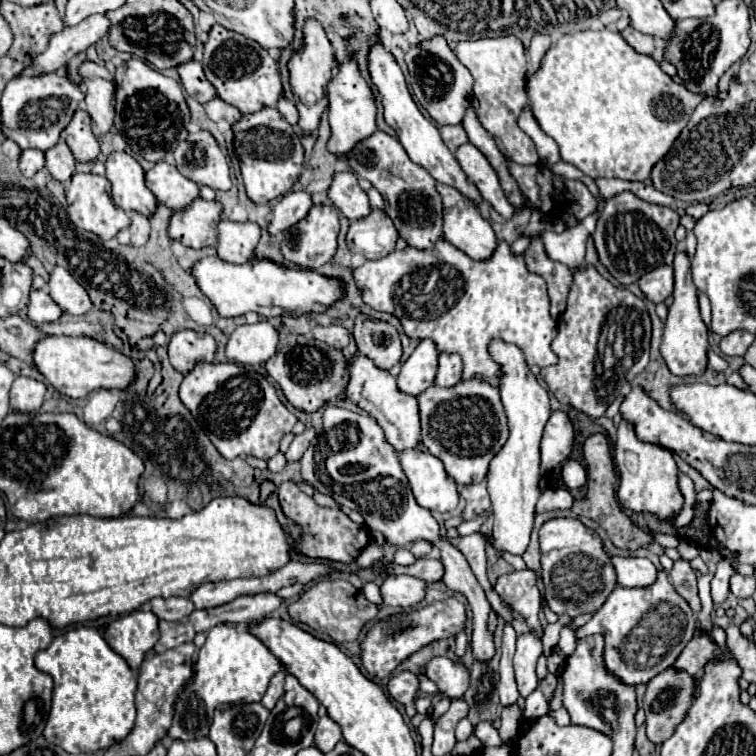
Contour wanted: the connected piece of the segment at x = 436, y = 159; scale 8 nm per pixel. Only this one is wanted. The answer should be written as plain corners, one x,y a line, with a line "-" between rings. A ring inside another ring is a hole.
372,37
370,41
370,49
368,49
368,71
370,71
370,77
372,77
372,83
376,85
378,89
378,95
380,95
380,101
382,101
382,107
384,107
384,121
398,133
398,141
402,143
402,147
406,149
408,157
424,167
438,183
446,183
454,189
458,189
462,195
466,195
470,201
474,203
480,203
482,197
478,193
478,189
466,179
464,171
460,169
456,157
448,151
448,147
444,145
440,133
438,133
438,127
432,125
422,113
420,109
416,107
412,95
408,93
408,85
406,85
406,79
404,79
404,73
402,69
398,67
394,55
378,41

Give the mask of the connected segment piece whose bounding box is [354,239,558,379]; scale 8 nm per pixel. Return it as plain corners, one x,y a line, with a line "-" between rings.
440,239
432,249
418,251
406,247
404,251
394,251
388,257
366,261
362,267
354,269
358,287
362,287
364,303
376,311
396,315
408,337
432,339
438,351
454,351
462,357
464,371
462,379
472,379
474,375
498,377
498,365
488,355
488,341
500,337
506,343
514,343
522,349
528,365
548,367
558,363
558,355
552,351
554,335
558,335
556,321
550,317
550,301
546,293
546,283
540,275
532,275
522,255
512,255
506,243
498,243
498,249
490,261
474,261
452,243

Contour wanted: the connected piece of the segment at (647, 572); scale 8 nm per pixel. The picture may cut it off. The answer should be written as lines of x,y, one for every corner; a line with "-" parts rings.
612,557
620,587
648,587
658,577
658,569
650,559

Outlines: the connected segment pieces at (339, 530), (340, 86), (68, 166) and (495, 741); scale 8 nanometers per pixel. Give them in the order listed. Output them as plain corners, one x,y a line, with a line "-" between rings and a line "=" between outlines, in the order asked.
296,483
280,485
280,505
282,505
282,511
300,525
302,535
296,541
296,545
308,557
328,559
328,561
338,561
338,563
352,563
370,541
368,529
364,525
350,521
350,517
338,509
316,505
316,501
308,497
306,493
302,493
=
354,57
344,65
336,65
334,79
328,83
328,99
330,99
328,113
330,113
330,129
332,129
332,137
328,139
328,151
346,159
346,151
350,151
354,143
368,139
376,131
376,103
372,99
372,91
368,83
362,79
358,71
=
58,141
50,151
46,151
46,167
54,179
66,183
74,173
74,165
76,159
64,141
=
478,723
478,727
474,727
474,735
484,743
484,747
492,747
492,745
502,745
502,739
498,737
498,731
494,729
492,723

